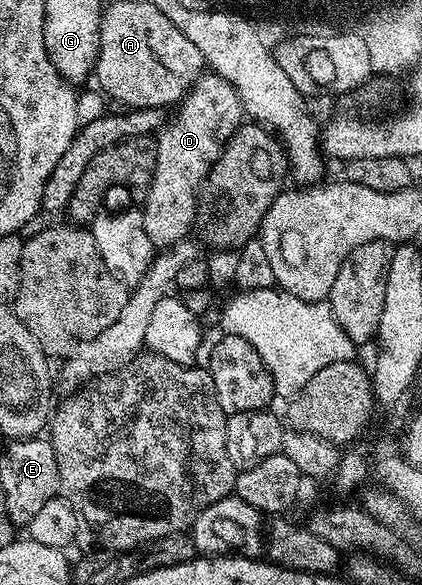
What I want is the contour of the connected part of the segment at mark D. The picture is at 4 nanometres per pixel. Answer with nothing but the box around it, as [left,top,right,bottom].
[140,73,244,249]

